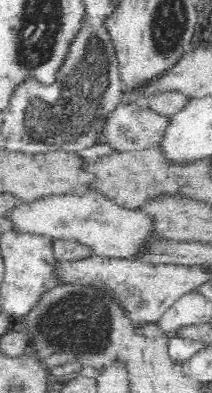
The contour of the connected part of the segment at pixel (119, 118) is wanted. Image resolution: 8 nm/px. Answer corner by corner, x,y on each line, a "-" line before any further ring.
128,101
111,112
103,136
96,142
108,143
117,151
143,151
161,147
170,126
170,116

